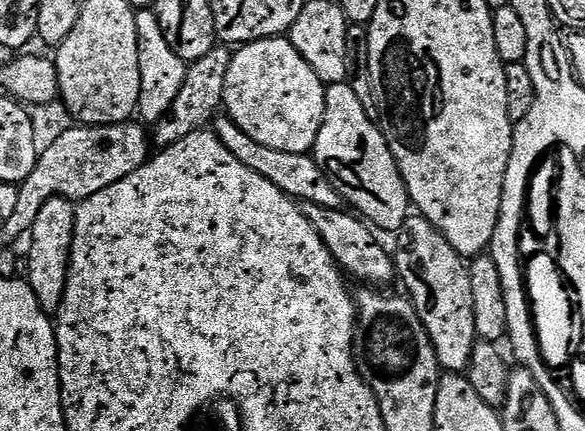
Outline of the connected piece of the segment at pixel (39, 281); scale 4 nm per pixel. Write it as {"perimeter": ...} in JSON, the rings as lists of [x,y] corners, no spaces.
{"perimeter":[[[53,198],[48,200],[48,204],[44,204],[44,208],[36,216],[36,224],[32,224],[28,235],[30,259],[27,262],[25,259],[24,262],[24,278],[29,282],[32,292],[36,292],[36,300],[40,300],[42,311],[51,316],[57,315],[64,300],[75,224],[75,203],[69,202],[66,198]]]}

